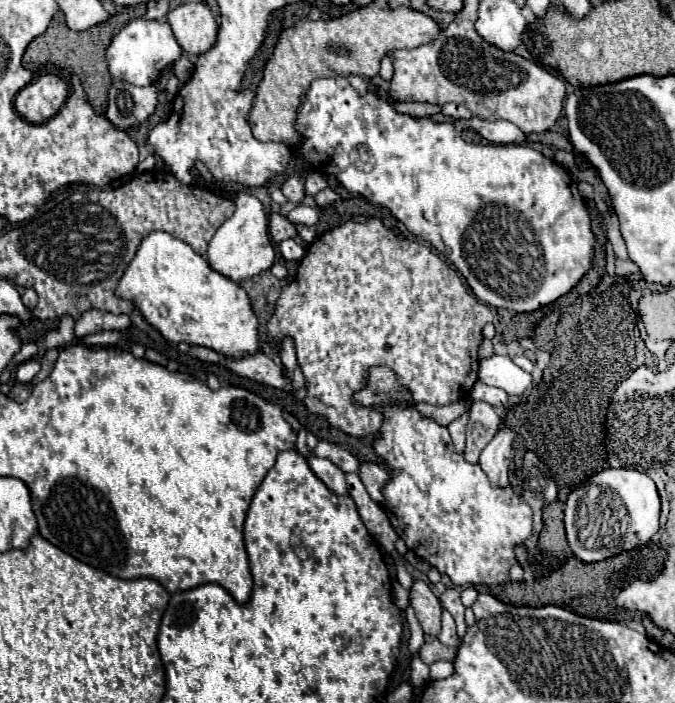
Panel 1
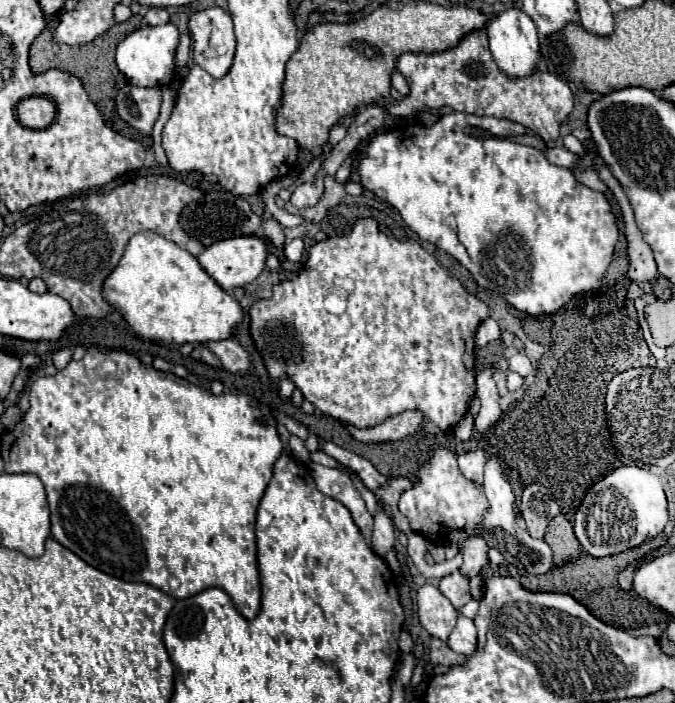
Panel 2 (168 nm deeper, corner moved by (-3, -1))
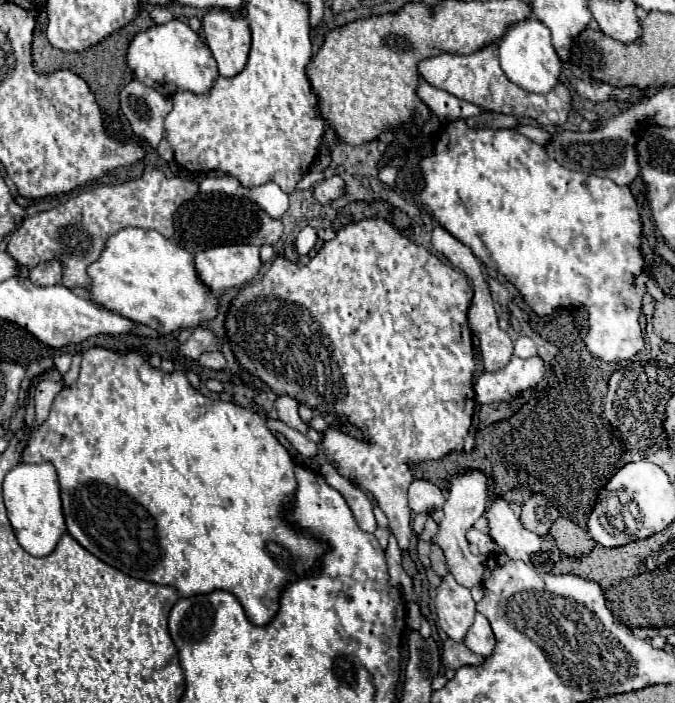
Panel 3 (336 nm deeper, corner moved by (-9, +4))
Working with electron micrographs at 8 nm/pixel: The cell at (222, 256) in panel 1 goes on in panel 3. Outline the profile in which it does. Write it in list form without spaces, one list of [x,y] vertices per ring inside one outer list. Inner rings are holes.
[[[221,245],[195,255],[197,277],[213,295],[251,281],[259,267],[259,247],[255,245]]]

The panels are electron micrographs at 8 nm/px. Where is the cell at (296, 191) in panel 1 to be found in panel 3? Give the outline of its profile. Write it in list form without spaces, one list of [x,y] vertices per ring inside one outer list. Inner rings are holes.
[[[339,175],[323,179],[313,187],[313,195],[319,203],[329,203],[333,199],[339,199],[343,193],[345,193],[345,181]]]

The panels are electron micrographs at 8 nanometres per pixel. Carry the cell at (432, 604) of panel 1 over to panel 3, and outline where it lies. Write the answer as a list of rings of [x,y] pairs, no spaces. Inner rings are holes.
[[[451,573],[443,577],[441,587],[437,589],[437,617],[439,617],[439,627],[453,639],[453,641],[463,641],[473,617],[475,617],[475,601],[469,593],[469,589],[461,587]]]

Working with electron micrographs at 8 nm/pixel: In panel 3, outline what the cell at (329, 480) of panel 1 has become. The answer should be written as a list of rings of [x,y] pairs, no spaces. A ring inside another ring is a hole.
[[[327,463],[327,465],[321,467],[321,475],[323,475],[323,479],[325,479],[333,489],[337,489],[337,491],[345,497],[347,505],[351,507],[351,511],[353,511],[353,515],[355,515],[357,525],[359,525],[363,531],[373,533],[373,531],[377,529],[377,523],[375,523],[373,505],[371,505],[371,499],[367,497],[367,493],[363,493],[359,487],[355,487],[349,479],[341,477],[331,463]]]

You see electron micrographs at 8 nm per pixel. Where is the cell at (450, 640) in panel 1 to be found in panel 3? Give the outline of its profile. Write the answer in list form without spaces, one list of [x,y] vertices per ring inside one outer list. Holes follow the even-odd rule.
[[[477,613],[475,615],[475,623],[471,625],[465,641],[463,641],[473,653],[477,655],[483,655],[483,657],[489,657],[495,649],[495,635],[493,635],[493,629],[489,625],[489,621]]]

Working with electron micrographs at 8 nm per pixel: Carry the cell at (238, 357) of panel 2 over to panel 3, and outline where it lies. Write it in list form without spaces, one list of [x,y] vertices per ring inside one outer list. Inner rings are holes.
[[[197,327],[191,333],[191,337],[185,343],[179,345],[181,355],[185,355],[187,359],[199,359],[201,353],[205,353],[205,351],[217,351],[217,349],[219,349],[217,337],[211,331],[203,329],[203,327]]]

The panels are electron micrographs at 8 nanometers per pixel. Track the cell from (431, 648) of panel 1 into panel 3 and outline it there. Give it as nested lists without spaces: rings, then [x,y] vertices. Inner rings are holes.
[[[447,639],[445,645],[443,645],[443,665],[445,667],[459,669],[459,667],[465,667],[465,665],[479,665],[483,661],[485,659],[481,655],[475,655],[463,643]]]

